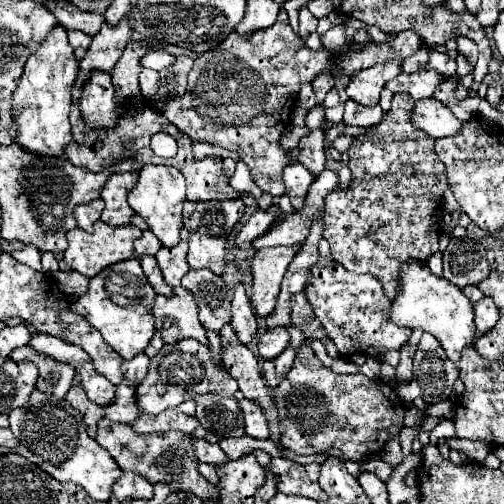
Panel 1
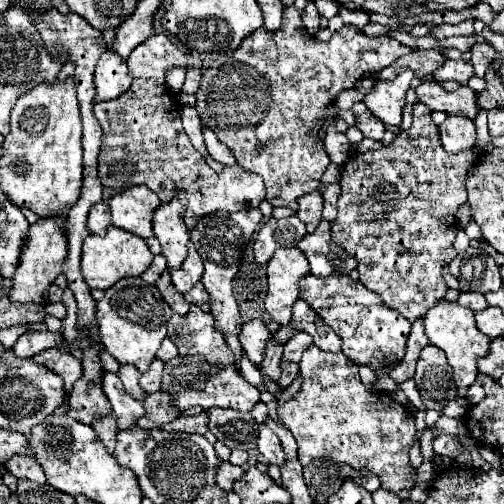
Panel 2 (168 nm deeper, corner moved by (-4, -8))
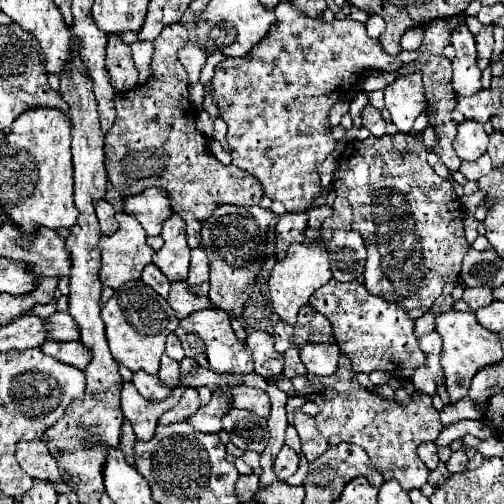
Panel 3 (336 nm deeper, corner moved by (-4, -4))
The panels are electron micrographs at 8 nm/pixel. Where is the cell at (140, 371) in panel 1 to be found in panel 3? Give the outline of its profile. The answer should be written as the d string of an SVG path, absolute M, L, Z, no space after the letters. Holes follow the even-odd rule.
M163 354L161 356L161 368L159 368L161 382L167 384L169 388L175 388L175 386L179 386L179 374L181 374L179 362L171 360L167 354Z

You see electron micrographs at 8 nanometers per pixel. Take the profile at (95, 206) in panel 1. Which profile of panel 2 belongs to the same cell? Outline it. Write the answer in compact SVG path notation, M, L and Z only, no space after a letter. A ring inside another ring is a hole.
M107 202L93 204L93 206L91 206L91 212L89 212L89 218L87 218L87 230L89 230L91 234L103 236L109 224L111 224L111 214L109 214Z

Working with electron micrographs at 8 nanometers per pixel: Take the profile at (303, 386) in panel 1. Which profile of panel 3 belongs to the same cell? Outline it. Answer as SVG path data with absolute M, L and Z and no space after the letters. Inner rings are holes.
M341 354L339 368L333 376L307 374L307 380L325 388L325 392L321 394L325 406L317 416L307 416L301 410L295 412L295 430L301 438L301 454L305 454L309 462L329 448L341 442L349 442L361 446L373 460L373 466L381 470L383 478L395 478L403 490L421 488L427 482L429 468L417 456L417 448L423 442L435 442L439 432L443 430L439 412L433 408L431 396L427 396L425 392L415 392L411 402L407 404L383 400L357 382L357 374L353 372L345 354Z

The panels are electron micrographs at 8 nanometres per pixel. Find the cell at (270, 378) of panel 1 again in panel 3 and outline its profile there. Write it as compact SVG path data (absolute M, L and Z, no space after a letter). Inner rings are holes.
M289 348L283 356L285 356L283 374L285 374L287 378L295 378L295 376L307 374L307 370L303 368L303 362L299 360L299 348Z

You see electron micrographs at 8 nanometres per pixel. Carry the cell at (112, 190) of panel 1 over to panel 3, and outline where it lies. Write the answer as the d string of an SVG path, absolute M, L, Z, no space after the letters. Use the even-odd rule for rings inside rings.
M147 188L125 200L125 212L135 216L149 236L159 236L161 226L171 218L173 208L171 202L167 202L167 192L163 192L163 188Z

